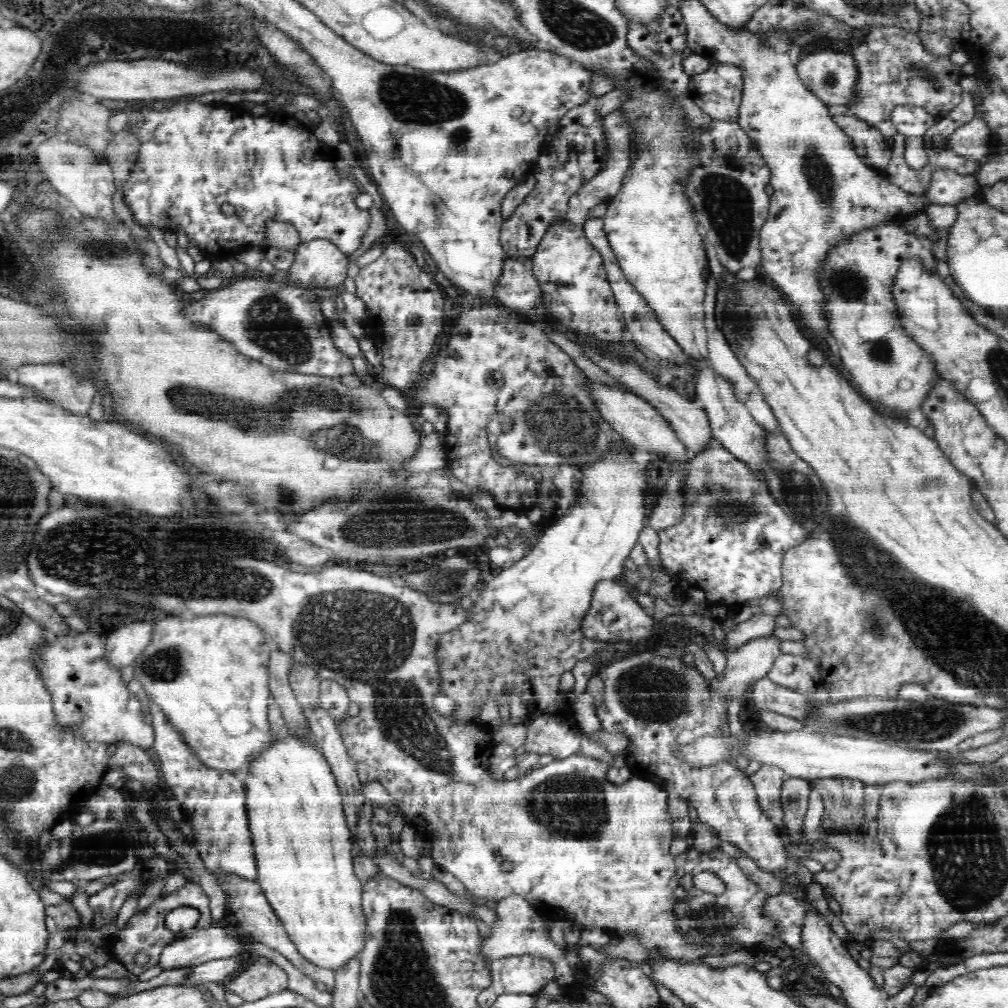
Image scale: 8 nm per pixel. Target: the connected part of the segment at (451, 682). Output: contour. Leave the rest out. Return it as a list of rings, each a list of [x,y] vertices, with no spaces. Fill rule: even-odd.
[[[616,454],[608,456],[604,462],[594,462],[594,466],[590,470],[582,471],[581,479],[579,480],[579,496],[570,505],[567,513],[546,528],[544,536],[540,536],[537,539],[534,548],[528,551],[523,558],[512,564],[510,568],[502,570],[502,574],[496,574],[496,578],[493,578],[492,582],[488,582],[488,586],[484,586],[486,590],[484,590],[482,598],[472,608],[472,618],[466,618],[466,622],[461,622],[455,628],[442,633],[442,636],[439,637],[437,647],[435,648],[435,659],[441,661],[441,680],[448,682],[448,684],[441,684],[439,694],[450,696],[452,700],[458,702],[455,722],[459,722],[461,726],[471,726],[471,724],[463,724],[463,722],[476,722],[480,718],[480,702],[484,698],[500,698],[502,692],[508,692],[508,694],[510,692],[522,692],[522,696],[526,700],[526,708],[528,708],[528,712],[532,716],[532,724],[528,726],[528,740],[524,744],[524,746],[528,746],[527,753],[552,755],[555,759],[564,759],[581,752],[580,738],[584,734],[578,730],[576,722],[556,722],[558,720],[556,712],[560,710],[558,708],[558,696],[560,696],[558,682],[560,682],[560,676],[566,670],[572,670],[576,666],[576,662],[592,656],[594,652],[598,652],[600,648],[606,646],[606,642],[588,642],[588,637],[582,631],[582,622],[585,620],[586,611],[589,610],[592,604],[593,592],[598,583],[606,579],[617,580],[618,574],[623,574],[624,570],[626,570],[624,568],[624,560],[629,560],[630,550],[638,542],[638,535],[645,526],[644,489],[647,486],[645,465],[646,463],[641,463],[641,459],[631,462],[623,454]]]

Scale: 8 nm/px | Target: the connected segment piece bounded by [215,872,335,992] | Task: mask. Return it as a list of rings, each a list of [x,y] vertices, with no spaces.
[[[216,873],[216,880],[220,883],[222,891],[226,894],[228,911],[232,911],[237,919],[237,925],[242,928],[244,935],[248,940],[253,942],[262,942],[277,950],[282,956],[285,956],[292,964],[296,965],[309,980],[314,982],[322,982],[327,987],[328,992],[332,992],[335,987],[334,970],[329,968],[322,968],[312,964],[306,957],[302,956],[292,939],[287,935],[283,922],[278,918],[274,912],[271,904],[262,893],[262,888],[253,882],[253,880],[246,879],[246,877],[238,876],[234,873]]]

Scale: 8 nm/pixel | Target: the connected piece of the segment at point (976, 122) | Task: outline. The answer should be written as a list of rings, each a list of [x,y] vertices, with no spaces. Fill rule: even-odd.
[[[977,114],[960,126],[949,138],[950,148],[960,156],[974,160],[984,160],[992,147],[993,133]]]

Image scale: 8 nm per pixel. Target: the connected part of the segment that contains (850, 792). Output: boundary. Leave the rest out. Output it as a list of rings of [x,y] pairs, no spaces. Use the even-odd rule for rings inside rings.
[[[818,778],[811,780],[811,785],[820,793],[824,803],[823,830],[835,822],[846,825],[866,818],[864,800],[867,787],[860,780]]]

